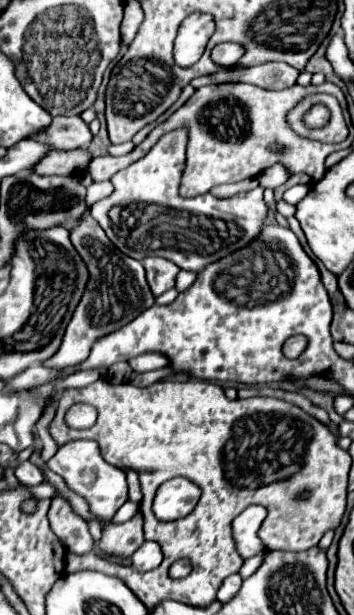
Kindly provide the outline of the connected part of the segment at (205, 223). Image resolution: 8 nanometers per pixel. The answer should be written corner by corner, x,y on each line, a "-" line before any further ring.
175,129
171,133
165,133
151,151
135,161
133,165
117,171
111,177
113,193
95,205
91,205
91,215
97,219
101,229
107,233
111,243
127,257
133,257
137,261
143,261
145,257
163,257
171,263
179,265
179,269
199,273
205,265
211,265
227,253
233,253
237,249
243,249
253,239
259,237
265,217
269,211
269,205
263,199
263,189
253,189
247,193
237,193
227,199
217,199
211,193
197,195
197,197
181,197
179,195
179,183
181,183
181,171
185,171
185,145
187,145
187,131

